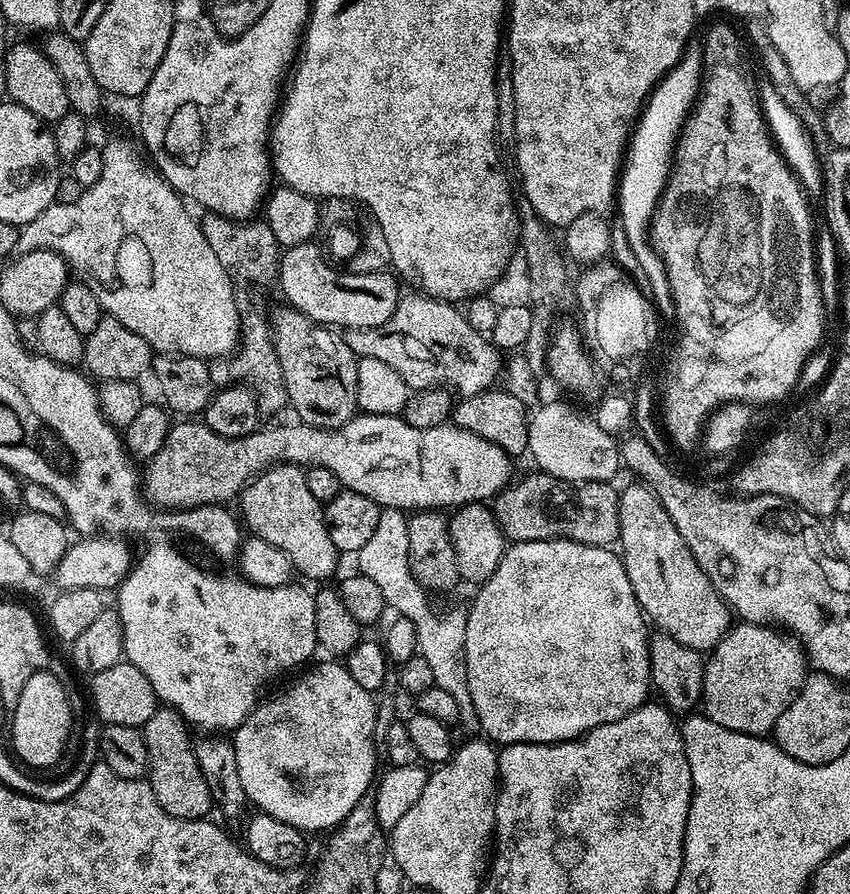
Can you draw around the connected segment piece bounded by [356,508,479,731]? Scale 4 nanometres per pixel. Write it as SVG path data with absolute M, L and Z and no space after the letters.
M383 508L379 514L377 529L362 550L357 552L359 575L373 579L381 587L385 605L397 615L409 618L417 631L417 653L426 659L433 671L437 688L454 697L459 710L459 725L475 731L479 724L470 698L469 680L466 674L465 624L467 611L462 607L448 606L438 610L430 600L427 589L413 577L409 564L409 528L407 513L399 508Z

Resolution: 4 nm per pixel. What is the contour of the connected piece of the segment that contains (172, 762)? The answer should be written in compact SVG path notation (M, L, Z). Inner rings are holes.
M157 707L156 713L142 725L146 750L148 751L148 771L146 779L152 785L157 802L174 818L183 820L204 820L213 811L212 796L208 793L206 778L198 766L193 741L188 741L189 725L184 723L173 708Z

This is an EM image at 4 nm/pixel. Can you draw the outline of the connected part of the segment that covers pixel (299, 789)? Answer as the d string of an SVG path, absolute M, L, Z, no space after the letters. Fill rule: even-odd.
M332 663L336 664L320 664L317 668L309 667L307 669L309 672L306 673L297 684L290 685L285 692L278 693L273 700L267 700L267 698L261 699L256 707L252 709L252 713L236 727L236 731L231 737L234 754L238 762L238 778L242 778L242 790L244 791L245 797L247 797L251 803L253 800L258 806L256 808L259 809L261 813L273 816L274 819L280 819L292 827L299 828L304 834L320 832L323 828L330 830L343 823L350 812L354 810L355 807L358 807L361 801L368 796L366 795L368 787L370 787L371 784L373 787L374 781L378 776L378 771L376 772L378 753L372 741L377 701L374 699L373 693L362 690L358 686L358 682L354 682L354 678L350 678L347 667L345 667L343 663Z

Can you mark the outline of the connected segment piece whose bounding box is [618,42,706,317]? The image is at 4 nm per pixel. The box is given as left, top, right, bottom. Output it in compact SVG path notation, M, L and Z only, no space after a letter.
M696 42L689 43L680 61L661 78L648 97L644 111L640 113L640 119L631 133L630 147L627 149L626 159L622 164L622 175L618 180L618 204L620 200L620 220L624 223L624 236L628 239L628 248L632 251L637 266L644 271L643 283L661 317L671 317L674 305L664 263L660 255L652 249L652 213L656 210L656 204L660 201L660 194L670 175L670 165L674 160L674 149L678 143L680 130L702 91L702 77L705 72L705 49L701 45L699 48Z

